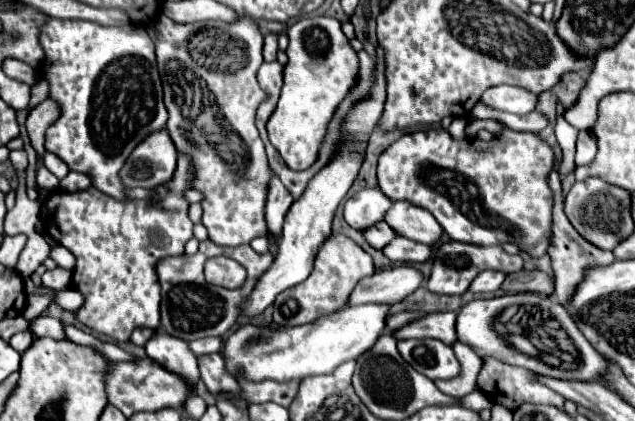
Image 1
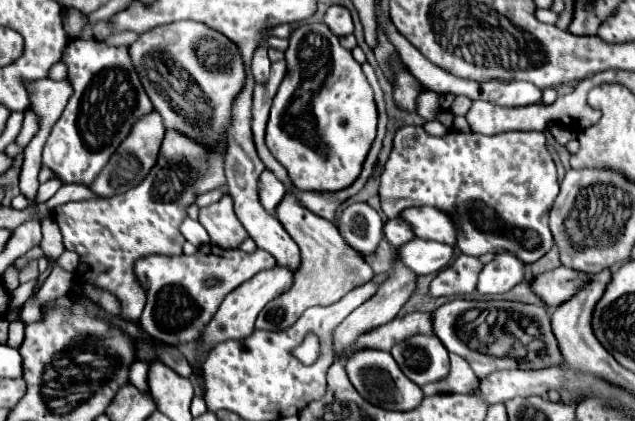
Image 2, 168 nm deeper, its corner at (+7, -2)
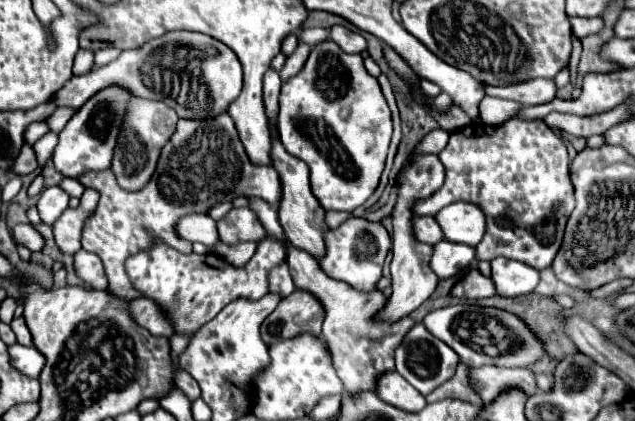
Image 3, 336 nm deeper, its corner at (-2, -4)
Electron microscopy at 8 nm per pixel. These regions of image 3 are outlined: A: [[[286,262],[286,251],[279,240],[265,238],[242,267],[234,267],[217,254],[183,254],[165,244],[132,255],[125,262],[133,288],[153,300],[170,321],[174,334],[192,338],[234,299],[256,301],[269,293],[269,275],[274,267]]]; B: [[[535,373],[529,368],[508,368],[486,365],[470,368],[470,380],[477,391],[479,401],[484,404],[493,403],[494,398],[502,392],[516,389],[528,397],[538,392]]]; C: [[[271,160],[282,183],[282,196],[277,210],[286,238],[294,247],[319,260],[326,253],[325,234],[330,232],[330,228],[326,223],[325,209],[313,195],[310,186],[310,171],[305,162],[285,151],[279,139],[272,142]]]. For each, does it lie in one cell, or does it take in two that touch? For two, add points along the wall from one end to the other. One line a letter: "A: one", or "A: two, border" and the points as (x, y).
A: one
B: one
C: one

